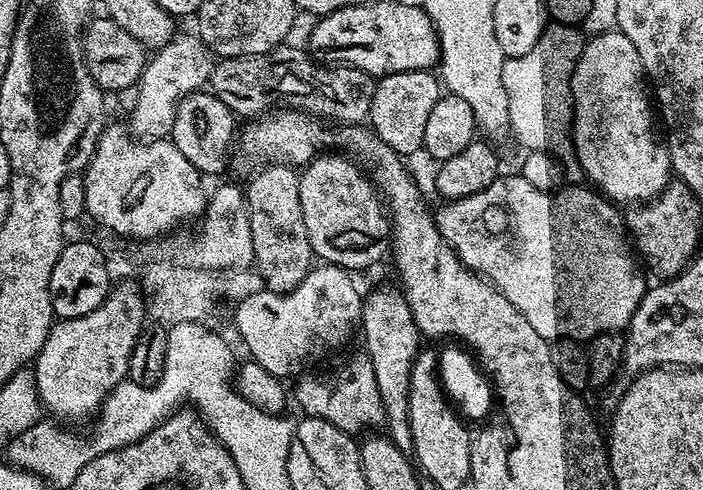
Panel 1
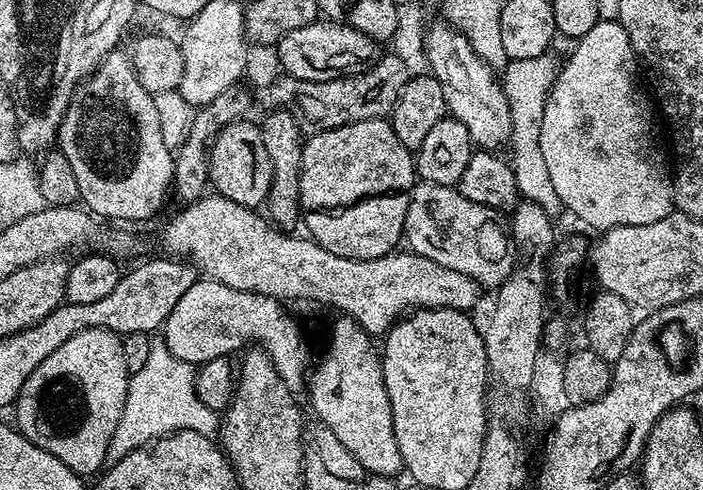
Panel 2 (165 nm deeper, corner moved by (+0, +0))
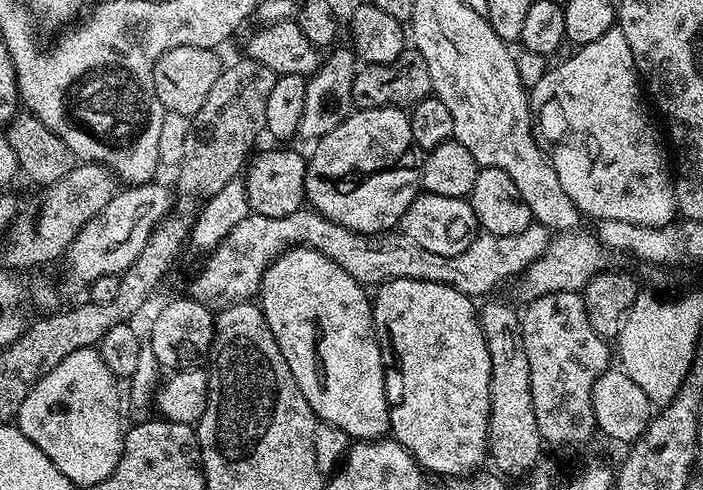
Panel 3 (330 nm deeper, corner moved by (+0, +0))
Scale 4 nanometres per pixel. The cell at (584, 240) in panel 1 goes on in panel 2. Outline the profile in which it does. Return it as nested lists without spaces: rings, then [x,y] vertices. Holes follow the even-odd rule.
[[[418,182],[408,193],[403,239],[406,244],[408,240],[407,247],[422,258],[430,258],[430,262],[438,262],[438,266],[446,266],[446,270],[458,270],[458,274],[466,274],[472,280],[477,280],[485,289],[492,290],[503,284],[514,271],[514,263],[512,264],[514,244],[505,225],[503,228],[496,221],[496,216],[497,213],[493,209],[478,202],[470,202],[470,198],[466,198],[455,187]]]

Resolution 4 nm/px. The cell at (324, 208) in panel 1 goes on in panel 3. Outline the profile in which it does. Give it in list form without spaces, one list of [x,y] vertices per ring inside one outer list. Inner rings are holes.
[[[400,106],[353,111],[338,126],[334,126],[334,130],[319,137],[311,148],[312,153],[306,156],[305,180],[318,178],[338,196],[358,190],[374,176],[386,172],[412,172],[418,167],[417,161],[412,160],[414,145],[408,112]]]

